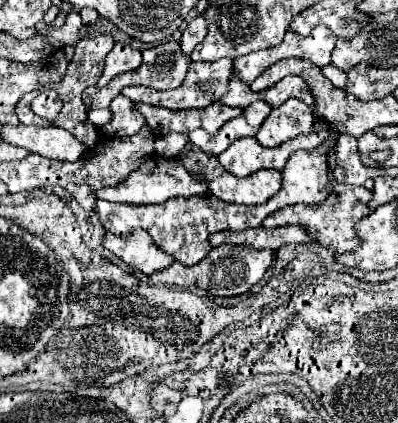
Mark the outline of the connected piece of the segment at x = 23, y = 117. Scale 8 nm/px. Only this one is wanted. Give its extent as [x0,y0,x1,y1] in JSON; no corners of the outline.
[16,91,39,125]

